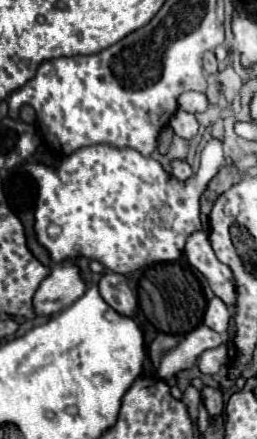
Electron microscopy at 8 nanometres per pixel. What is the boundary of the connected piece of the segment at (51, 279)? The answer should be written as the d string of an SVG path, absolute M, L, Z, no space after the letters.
M53 265L51 275L39 285L33 297L33 311L39 317L49 317L61 309L73 305L85 293L85 283L81 279L77 265Z

